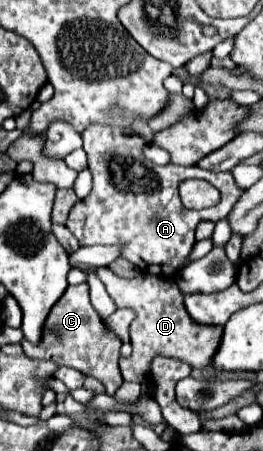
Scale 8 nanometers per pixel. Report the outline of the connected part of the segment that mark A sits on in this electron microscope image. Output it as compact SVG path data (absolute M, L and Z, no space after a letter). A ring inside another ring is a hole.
M137 119L131 129L91 125L83 131L83 149L93 173L93 189L87 199L75 203L69 211L67 227L85 245L121 245L121 257L131 261L141 271L177 271L195 245L195 227L201 221L221 221L227 211L239 201L243 189L231 173L213 173L193 167L165 165L159 167L147 161L141 153L145 143L151 143L153 131L143 119ZM185 179L205 179L221 191L219 205L203 211L181 207L179 183Z

